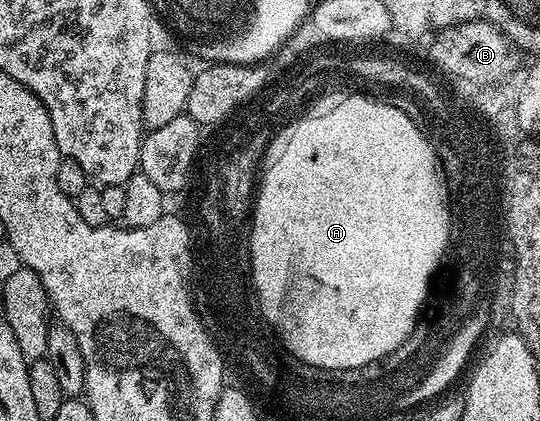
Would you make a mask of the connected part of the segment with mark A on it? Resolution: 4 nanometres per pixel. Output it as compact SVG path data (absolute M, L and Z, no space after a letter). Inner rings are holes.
M352 100L345 102L340 108L334 109L327 117L321 120L304 121L300 125L295 125L291 129L281 133L273 149L269 153L269 169L266 173L265 189L261 196L260 213L257 213L256 232L253 237L254 269L256 270L257 285L261 293L261 300L264 302L265 311L262 316L268 322L273 333L279 338L280 344L298 362L312 365L317 369L349 369L363 367L388 352L394 351L407 339L409 325L413 325L413 313L417 313L417 301L421 301L421 293L425 293L425 277L429 277L429 269L437 265L437 257L441 257L441 245L445 245L445 193L441 193L441 181L437 181L437 169L433 169L433 153L429 153L429 145L417 137L417 129L409 125L402 112L388 109L381 105L370 104L367 101Z

